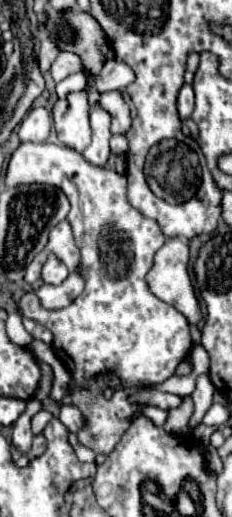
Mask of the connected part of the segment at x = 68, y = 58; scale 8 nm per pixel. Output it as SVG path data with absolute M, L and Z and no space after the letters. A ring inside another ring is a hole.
M60 51L60 55L56 57L56 61L52 63L52 69L50 69L56 83L76 71L82 71L82 61L72 51Z

